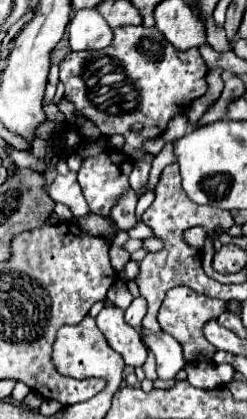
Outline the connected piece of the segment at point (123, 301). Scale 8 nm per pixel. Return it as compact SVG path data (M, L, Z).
M116 281L108 291L107 298L113 305L126 310L131 302L133 296L128 291L127 286L122 281Z

